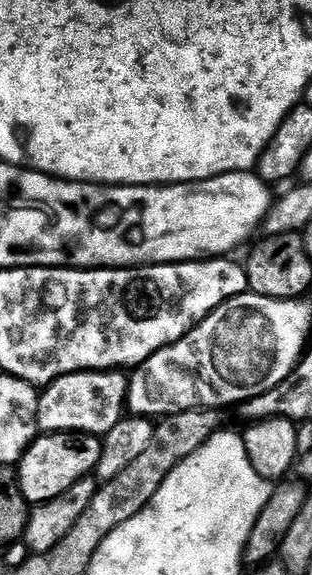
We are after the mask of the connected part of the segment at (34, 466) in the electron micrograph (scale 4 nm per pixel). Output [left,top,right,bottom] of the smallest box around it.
[17,432,102,505]

